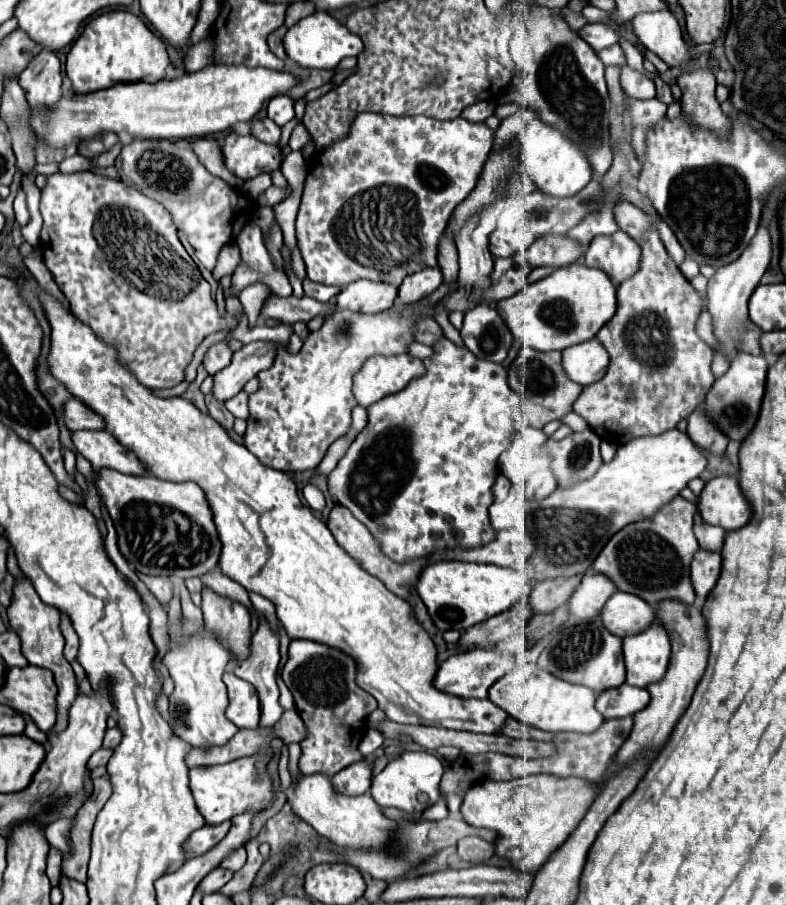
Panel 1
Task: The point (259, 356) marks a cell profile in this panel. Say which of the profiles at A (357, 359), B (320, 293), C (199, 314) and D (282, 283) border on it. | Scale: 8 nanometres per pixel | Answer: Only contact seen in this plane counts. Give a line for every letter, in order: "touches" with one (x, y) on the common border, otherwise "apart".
A: touches (274, 356)
B: apart
C: apart
D: apart

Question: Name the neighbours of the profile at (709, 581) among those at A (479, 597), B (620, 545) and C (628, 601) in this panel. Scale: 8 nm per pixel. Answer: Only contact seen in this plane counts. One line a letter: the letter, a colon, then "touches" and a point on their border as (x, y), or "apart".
A: apart
B: touches (690, 574)
C: apart

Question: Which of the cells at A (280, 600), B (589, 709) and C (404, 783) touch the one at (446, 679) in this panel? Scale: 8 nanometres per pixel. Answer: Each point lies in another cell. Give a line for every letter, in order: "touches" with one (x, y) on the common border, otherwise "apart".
A: touches (451, 693)
B: touches (493, 683)
C: apart

